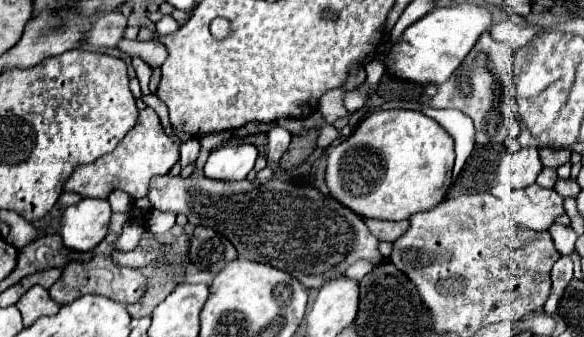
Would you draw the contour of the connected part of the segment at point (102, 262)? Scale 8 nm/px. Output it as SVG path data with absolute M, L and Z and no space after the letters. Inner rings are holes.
M126 213L112 214L107 235L95 247L95 257L91 261L87 261L87 263L69 263L63 269L61 279L49 289L49 295L51 295L53 301L65 305L65 303L71 303L71 301L79 299L81 295L87 295L87 293L105 295L105 297L109 297L113 301L119 301L119 303L137 303L141 299L141 295L145 293L143 291L143 271L141 269L119 267L109 257L111 251L115 249L113 241L116 241L120 236L123 226L128 220L129 216Z

